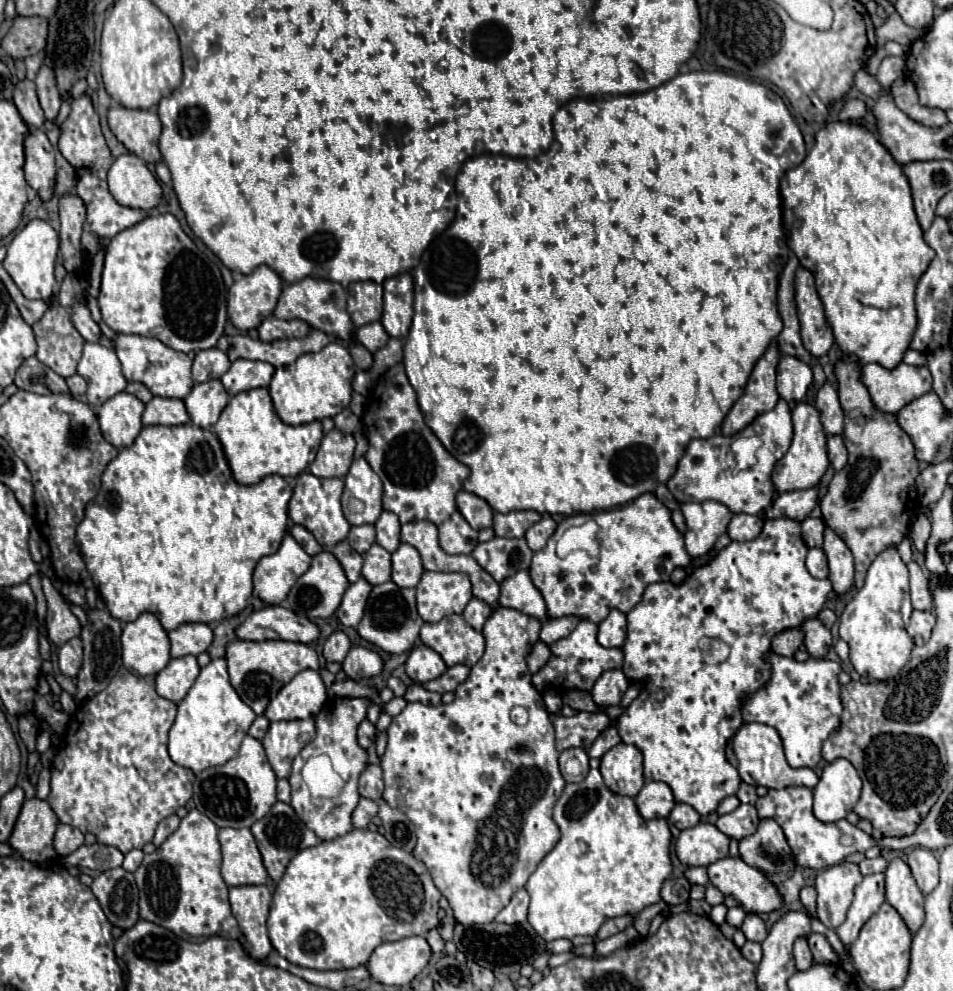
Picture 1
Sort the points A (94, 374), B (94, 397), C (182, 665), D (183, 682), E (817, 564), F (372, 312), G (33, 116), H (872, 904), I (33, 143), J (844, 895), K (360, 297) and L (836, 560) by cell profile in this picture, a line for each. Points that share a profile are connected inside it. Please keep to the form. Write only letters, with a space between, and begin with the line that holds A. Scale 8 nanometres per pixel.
A B
C D
E
F K
G
H
I
J
L

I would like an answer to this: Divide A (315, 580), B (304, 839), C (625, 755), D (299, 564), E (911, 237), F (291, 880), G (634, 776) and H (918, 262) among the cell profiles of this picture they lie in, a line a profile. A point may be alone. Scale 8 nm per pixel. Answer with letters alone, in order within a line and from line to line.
A
B
C G
D
E H
F

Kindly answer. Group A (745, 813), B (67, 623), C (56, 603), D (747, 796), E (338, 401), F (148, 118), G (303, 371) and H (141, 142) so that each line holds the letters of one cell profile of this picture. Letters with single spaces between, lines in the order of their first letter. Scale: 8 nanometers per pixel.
A
B C
D
E G
F H

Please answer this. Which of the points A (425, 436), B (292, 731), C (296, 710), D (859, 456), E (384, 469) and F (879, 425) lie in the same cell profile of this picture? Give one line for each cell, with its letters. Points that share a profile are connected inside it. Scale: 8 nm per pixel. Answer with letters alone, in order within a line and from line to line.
A E
B
C
D F

